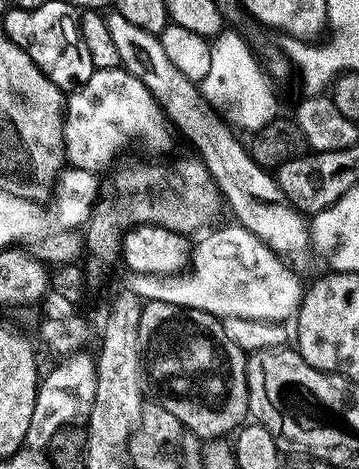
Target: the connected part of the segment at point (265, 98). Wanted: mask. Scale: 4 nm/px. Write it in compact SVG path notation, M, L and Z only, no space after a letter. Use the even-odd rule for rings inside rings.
M221 30L211 41L210 70L207 71L206 78L199 81L198 87L200 93L206 98L206 102L210 102L210 106L215 108L233 129L245 128L245 133L251 134L259 130L266 122L277 119L276 92L272 89L274 87L273 81L262 67L257 53L256 56L252 53L251 46L238 33L228 31Z

